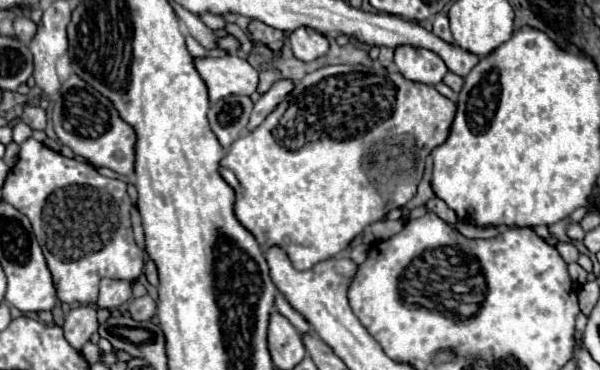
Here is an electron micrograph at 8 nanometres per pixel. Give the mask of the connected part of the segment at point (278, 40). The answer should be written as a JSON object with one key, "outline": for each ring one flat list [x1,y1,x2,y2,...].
{"outline":[[253,20,251,26,249,26,249,30,251,30,251,34,253,34,253,38,255,38,257,42,267,44,267,46,271,46,273,50,281,48,281,44,283,44,283,32,281,32,281,30,275,30,275,28,271,28,271,26,265,26,265,24,259,22,259,20]]}

